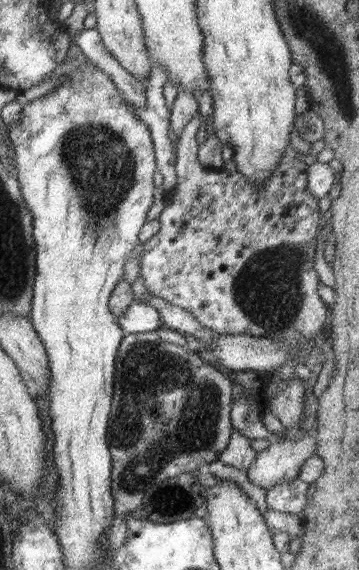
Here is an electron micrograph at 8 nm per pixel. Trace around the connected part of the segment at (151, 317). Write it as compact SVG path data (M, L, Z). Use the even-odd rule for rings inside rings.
M137 300L116 319L117 324L128 334L155 332L163 326L159 311L150 304Z

